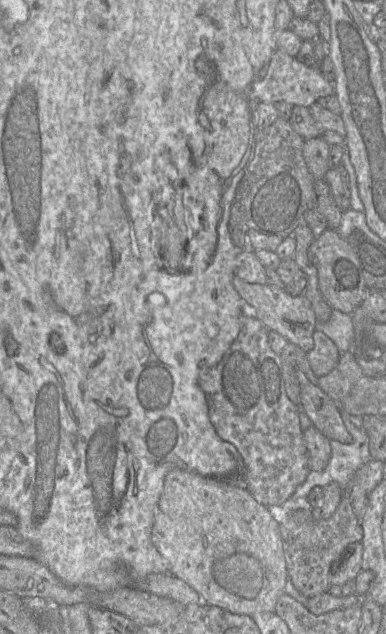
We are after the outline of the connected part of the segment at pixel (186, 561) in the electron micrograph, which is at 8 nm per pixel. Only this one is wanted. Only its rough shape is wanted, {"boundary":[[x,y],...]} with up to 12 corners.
{"boundary":[[172,469],[151,540],[203,603],[275,612],[280,523]]}

